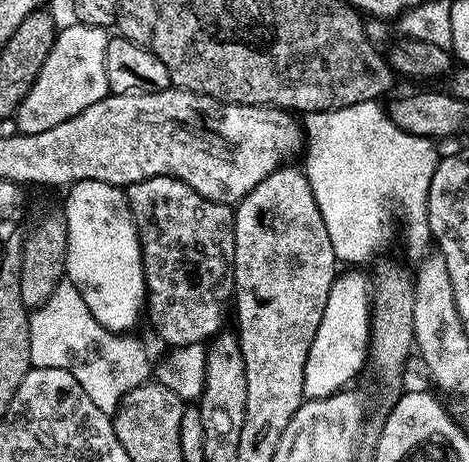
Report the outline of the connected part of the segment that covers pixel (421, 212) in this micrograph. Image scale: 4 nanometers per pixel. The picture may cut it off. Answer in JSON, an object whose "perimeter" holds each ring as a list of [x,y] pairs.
{"perimeter":[[[372,99],[330,111],[311,111],[303,119],[307,140],[303,170],[323,213],[331,249],[345,265],[361,265],[357,263],[379,254],[392,241],[397,219],[405,226],[405,247],[413,263],[421,262],[431,247],[429,190],[439,162],[438,144],[399,129],[381,105]]]}

